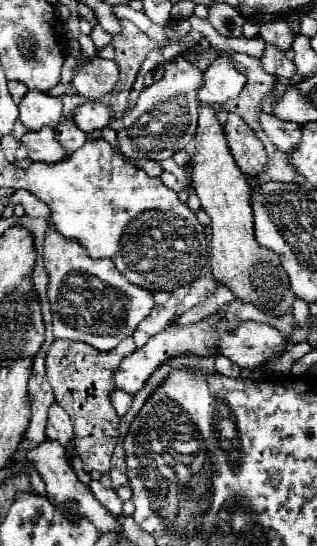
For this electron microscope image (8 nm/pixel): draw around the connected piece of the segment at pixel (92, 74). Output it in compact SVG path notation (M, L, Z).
M95 58L77 70L71 84L75 86L75 90L81 96L97 100L97 98L103 98L105 94L109 94L111 90L115 90L117 80L119 80L117 64L113 60Z

